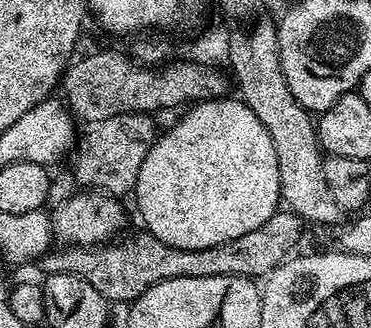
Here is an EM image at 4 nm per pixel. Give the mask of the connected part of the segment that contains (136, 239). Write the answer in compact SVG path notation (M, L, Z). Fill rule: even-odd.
M279 208L266 222L259 224L259 228L243 232L243 236L235 236L235 240L227 240L227 244L215 244L211 248L198 250L175 248L171 244L163 244L163 240L159 240L154 234L140 232L141 234L133 234L130 238L122 237L120 240L106 242L100 246L50 249L49 253L41 255L39 267L41 266L42 275L45 276L70 274L79 276L79 280L87 280L87 284L91 284L91 288L96 288L111 304L117 302L131 304L139 296L143 296L147 288L163 280L203 276L264 279L296 251L293 249L301 238L301 229L303 223L292 210Z

